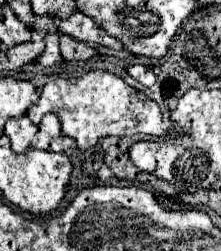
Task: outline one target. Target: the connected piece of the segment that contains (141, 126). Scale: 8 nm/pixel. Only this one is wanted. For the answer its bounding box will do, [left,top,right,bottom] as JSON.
[28,70,170,152]

